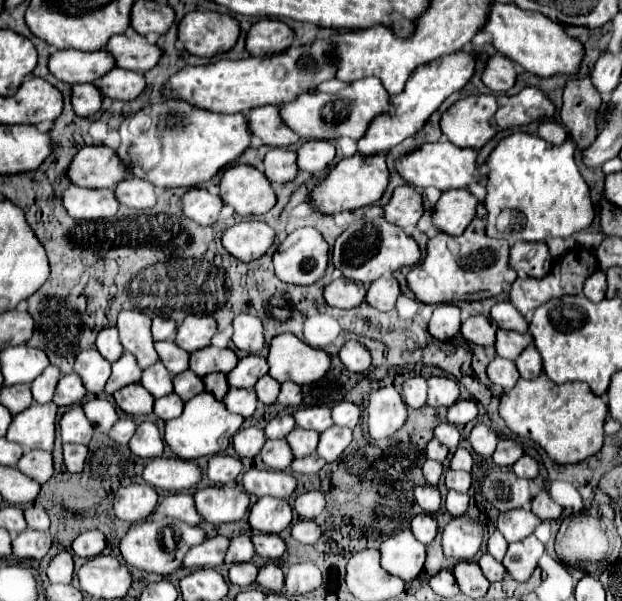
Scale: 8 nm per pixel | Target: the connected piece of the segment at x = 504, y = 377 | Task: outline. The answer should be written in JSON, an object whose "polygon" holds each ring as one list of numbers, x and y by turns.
{"polygon":[[496,357,490,365,488,365,488,377,492,383,500,385,502,389,512,389,518,379,520,379,520,373,516,369,516,363,514,361,508,361,508,359,502,359,502,357]]}

